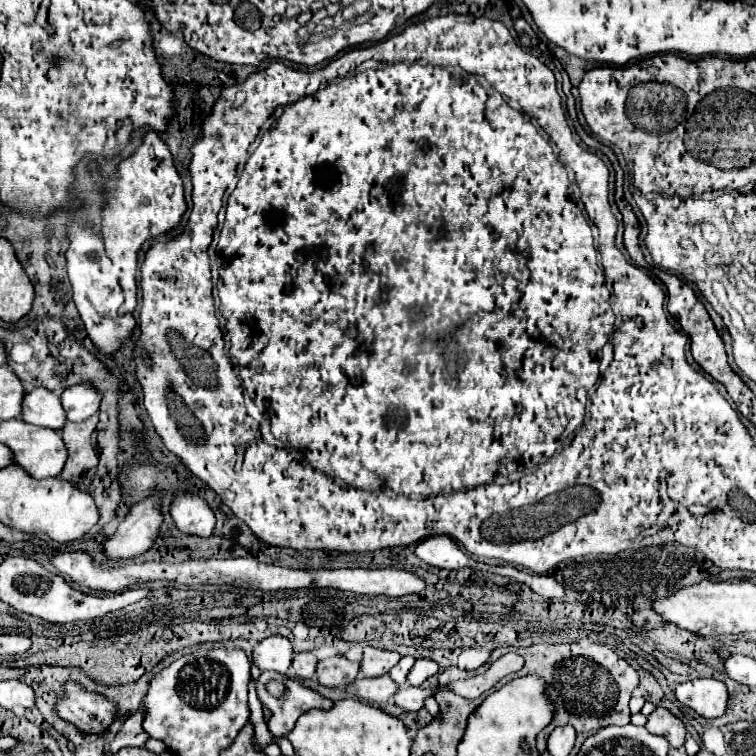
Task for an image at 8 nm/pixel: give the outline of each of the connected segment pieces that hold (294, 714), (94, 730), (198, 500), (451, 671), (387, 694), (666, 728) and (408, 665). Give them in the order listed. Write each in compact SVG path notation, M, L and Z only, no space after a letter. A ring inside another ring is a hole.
M262 671L262 675L258 677L256 681L256 687L258 687L258 699L262 701L264 707L270 709L272 717L268 719L268 729L274 737L278 735L286 735L292 731L296 719L310 711L310 709L330 709L332 707L332 701L322 697L320 693L316 693L314 689L306 687L304 683L300 681L294 681L286 675L280 675L276 671ZM270 679L276 679L276 681L282 681L286 683L286 697L284 699L276 699L272 697L268 691L266 691L266 683Z
M66 681L62 685L64 697L56 699L54 707L60 719L74 725L78 731L88 735L108 733L118 707L100 693L84 689L76 681Z
M182 489L174 493L174 499L170 503L170 515L176 527L186 535L210 537L216 523L214 513L210 505L204 501L204 497L192 493L190 489Z
M448 667L446 671L442 671L438 675L438 681L448 683L448 681L454 681L454 679L468 679L468 677L470 677L470 671L460 671L458 667Z
M380 675L380 677L372 677L372 679L368 679L368 677L356 679L356 683L348 685L346 691L362 701L386 703L398 691L398 685L388 675Z
M658 707L650 717L648 717L648 723L646 723L646 729L650 733L656 733L656 735L662 735L670 741L670 745L674 749L682 747L684 741L686 741L686 727L684 723L674 717L668 709L664 707Z
M402 657L390 671L388 671L388 675L402 687L402 685L408 685L408 679L406 679L406 675L410 673L410 669L412 669L412 665L414 665L414 657Z

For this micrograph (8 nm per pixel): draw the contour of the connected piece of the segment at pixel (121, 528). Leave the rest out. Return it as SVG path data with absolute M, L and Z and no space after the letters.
M148 497L134 505L124 521L118 523L116 531L110 533L104 541L106 555L110 559L132 559L144 551L148 551L156 537L160 535L162 513L160 501L156 497Z

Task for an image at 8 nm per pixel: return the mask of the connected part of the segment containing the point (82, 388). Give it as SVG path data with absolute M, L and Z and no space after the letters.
M74 385L60 395L62 407L66 411L66 419L74 423L80 423L90 415L94 415L98 411L100 399L102 397L94 385Z

